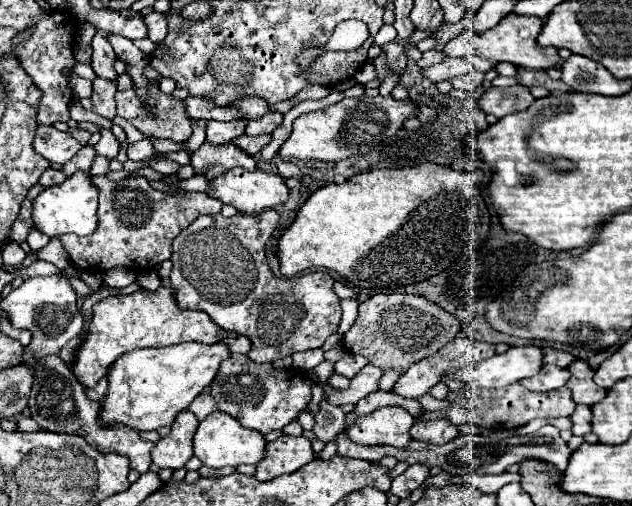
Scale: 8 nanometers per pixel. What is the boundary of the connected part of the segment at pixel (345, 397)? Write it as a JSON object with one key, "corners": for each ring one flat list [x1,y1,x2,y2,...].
{"corners":[[368,364,368,366,364,366,358,372,356,378,350,380,350,388,348,390,340,390,338,392,338,390,334,390,330,386,324,386,324,390,328,394,328,400,332,404,336,404,336,406,338,404,356,404,360,398,364,398,364,396,368,396,368,394,378,390,378,380,382,378,382,374,384,374,382,368]]}

